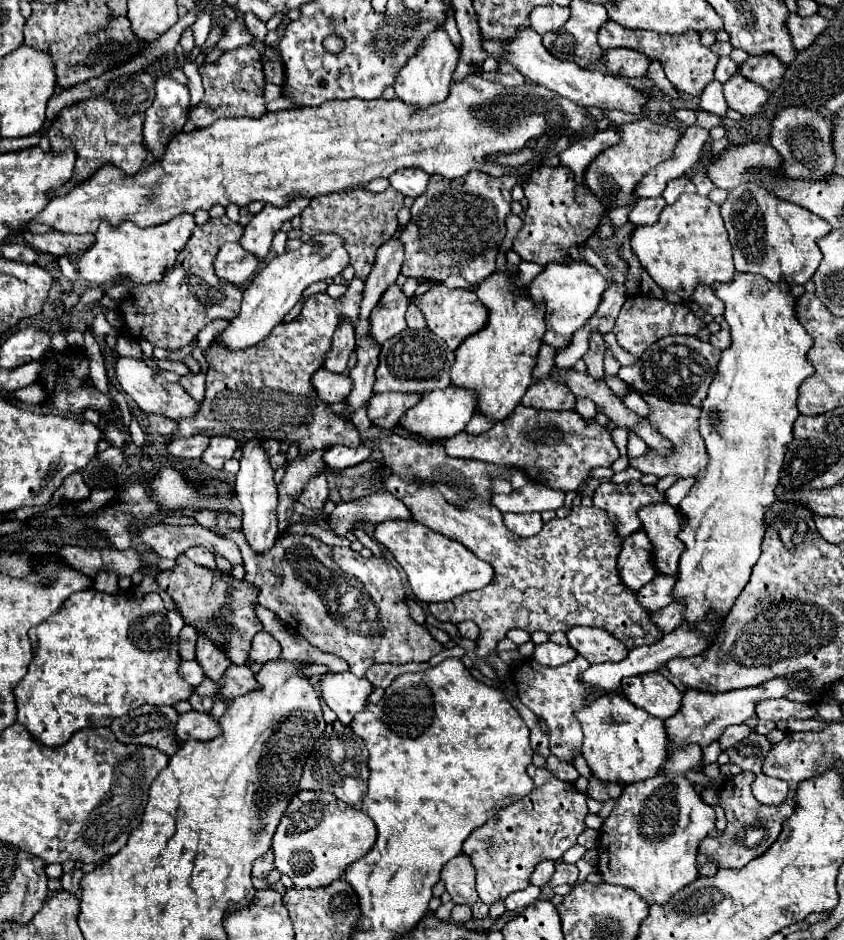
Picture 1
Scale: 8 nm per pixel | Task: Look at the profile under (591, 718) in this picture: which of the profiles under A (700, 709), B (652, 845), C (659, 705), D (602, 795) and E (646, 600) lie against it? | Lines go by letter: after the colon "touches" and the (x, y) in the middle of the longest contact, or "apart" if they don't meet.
A: touches (665, 728)
B: touches (653, 775)
C: touches (641, 709)
D: touches (607, 782)
E: apart

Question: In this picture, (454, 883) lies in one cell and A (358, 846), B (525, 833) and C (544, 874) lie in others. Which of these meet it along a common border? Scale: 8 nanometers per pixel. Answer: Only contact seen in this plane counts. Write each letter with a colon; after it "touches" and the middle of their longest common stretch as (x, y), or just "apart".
A: apart
B: touches (475, 873)
C: apart

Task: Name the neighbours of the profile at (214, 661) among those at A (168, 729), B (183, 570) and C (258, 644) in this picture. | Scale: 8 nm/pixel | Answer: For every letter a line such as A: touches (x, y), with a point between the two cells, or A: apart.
A: apart
B: touches (220, 645)
C: apart

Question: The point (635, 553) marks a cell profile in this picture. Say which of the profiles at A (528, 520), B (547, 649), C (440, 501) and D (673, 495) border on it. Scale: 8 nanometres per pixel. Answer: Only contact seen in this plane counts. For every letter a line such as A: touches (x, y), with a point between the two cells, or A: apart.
A: apart
B: apart
C: touches (619, 573)
D: apart

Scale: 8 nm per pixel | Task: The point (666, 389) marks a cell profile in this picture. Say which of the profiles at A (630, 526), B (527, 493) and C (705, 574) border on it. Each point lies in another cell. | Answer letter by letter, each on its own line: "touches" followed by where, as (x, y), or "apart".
A: apart
B: apart
C: touches (712, 380)

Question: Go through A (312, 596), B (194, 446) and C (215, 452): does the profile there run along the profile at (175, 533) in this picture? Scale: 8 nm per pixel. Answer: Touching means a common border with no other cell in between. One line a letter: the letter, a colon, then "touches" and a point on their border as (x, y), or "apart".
A: touches (236, 545)
B: apart
C: apart

